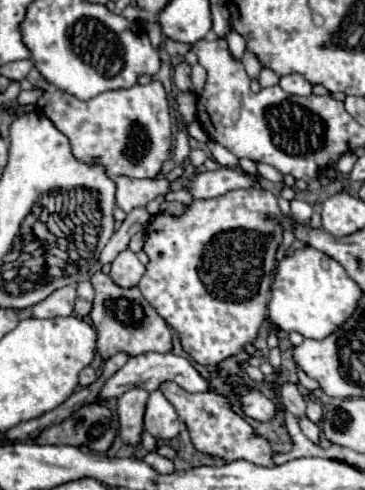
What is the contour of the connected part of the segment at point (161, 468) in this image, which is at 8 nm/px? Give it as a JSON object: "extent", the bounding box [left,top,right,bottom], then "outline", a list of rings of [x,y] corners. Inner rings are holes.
{"extent":[144,452,174,474],"outline":[[[148,452],[146,458],[144,458],[144,462],[150,464],[158,474],[172,474],[172,472],[174,472],[174,464],[172,464],[172,460],[162,458],[162,456],[156,454],[156,452]]]}

